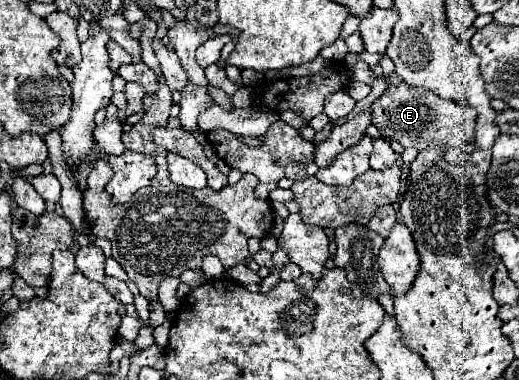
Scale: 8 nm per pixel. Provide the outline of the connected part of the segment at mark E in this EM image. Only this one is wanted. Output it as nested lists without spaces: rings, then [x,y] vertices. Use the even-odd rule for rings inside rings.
[[[406,82],[402,84],[390,84],[384,94],[374,100],[372,104],[372,124],[380,130],[382,138],[390,138],[400,142],[402,146],[412,146],[412,148],[430,148],[430,146],[462,146],[468,140],[456,140],[454,134],[454,126],[462,122],[462,110],[464,106],[454,104],[452,100],[442,100],[438,96],[434,96],[432,92],[424,90],[424,88],[414,88]]]

